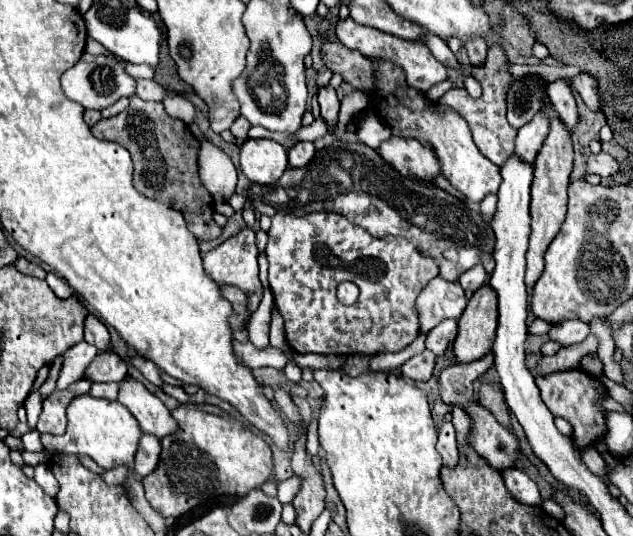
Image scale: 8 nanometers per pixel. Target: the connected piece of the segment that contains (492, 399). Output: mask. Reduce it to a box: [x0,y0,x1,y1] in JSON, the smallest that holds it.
[477,382,511,430]

